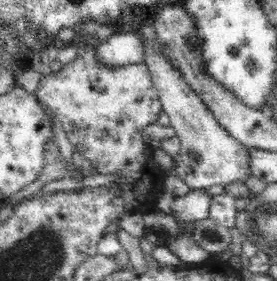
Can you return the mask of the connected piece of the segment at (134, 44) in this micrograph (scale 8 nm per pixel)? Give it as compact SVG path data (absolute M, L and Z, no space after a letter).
M127 29L115 32L95 48L99 63L111 68L143 63L143 50L143 35Z

